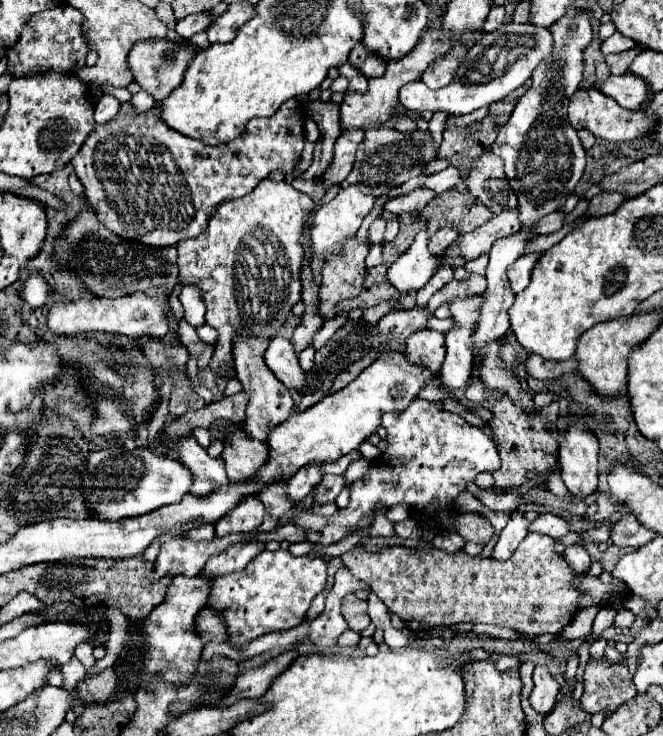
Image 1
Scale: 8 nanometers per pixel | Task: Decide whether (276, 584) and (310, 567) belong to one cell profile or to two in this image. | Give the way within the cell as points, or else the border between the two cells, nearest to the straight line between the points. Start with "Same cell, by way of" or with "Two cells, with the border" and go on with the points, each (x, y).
Same cell, by way of (291, 580)

